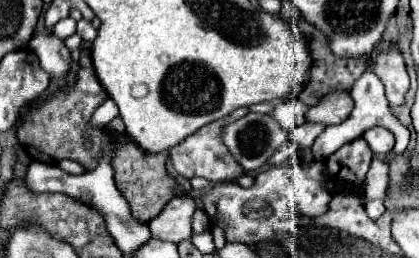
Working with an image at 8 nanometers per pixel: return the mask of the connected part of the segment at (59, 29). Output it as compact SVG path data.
M64 18L64 20L60 20L54 28L52 28L52 32L58 36L58 38L68 38L68 36L72 36L72 34L76 34L76 20L74 18Z

